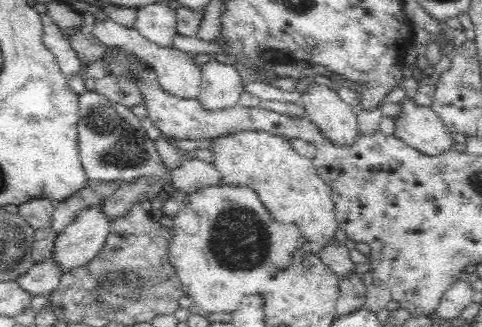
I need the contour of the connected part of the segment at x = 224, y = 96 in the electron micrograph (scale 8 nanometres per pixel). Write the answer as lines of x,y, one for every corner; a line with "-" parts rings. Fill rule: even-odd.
210,60
200,68
202,79
198,100
204,109
218,111
239,103
244,89
242,78
234,66

